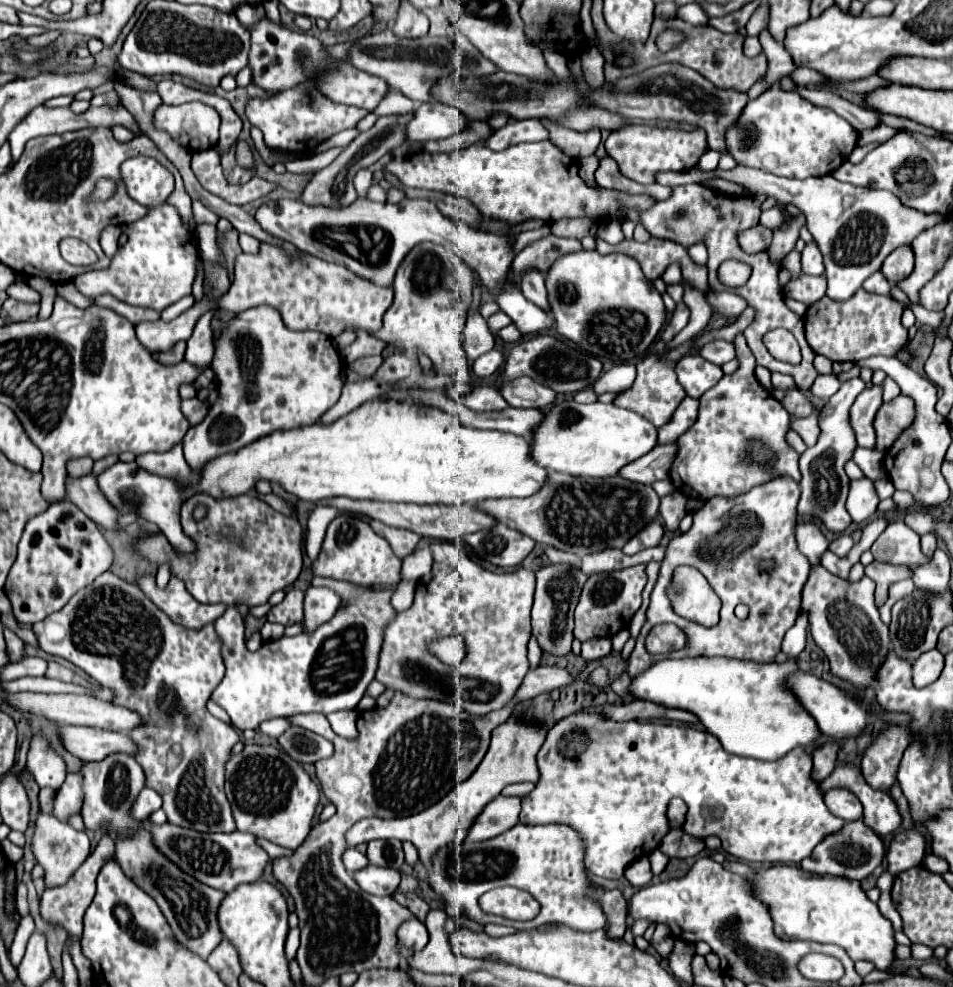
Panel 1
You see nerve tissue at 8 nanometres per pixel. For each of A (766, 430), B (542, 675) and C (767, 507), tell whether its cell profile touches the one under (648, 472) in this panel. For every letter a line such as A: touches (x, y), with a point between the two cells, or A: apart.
A: touches (673, 461)
B: apart
C: apart

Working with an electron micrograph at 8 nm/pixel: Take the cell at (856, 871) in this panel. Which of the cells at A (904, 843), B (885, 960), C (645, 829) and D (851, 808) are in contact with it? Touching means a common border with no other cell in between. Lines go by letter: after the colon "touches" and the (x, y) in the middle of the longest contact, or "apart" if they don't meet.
A: touches (885, 855)
B: touches (827, 875)
C: touches (821, 842)
D: touches (853, 821)

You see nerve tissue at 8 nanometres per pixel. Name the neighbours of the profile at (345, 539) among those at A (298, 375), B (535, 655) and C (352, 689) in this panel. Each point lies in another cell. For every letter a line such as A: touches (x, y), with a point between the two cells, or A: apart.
A: apart
B: apart
C: touches (353, 583)

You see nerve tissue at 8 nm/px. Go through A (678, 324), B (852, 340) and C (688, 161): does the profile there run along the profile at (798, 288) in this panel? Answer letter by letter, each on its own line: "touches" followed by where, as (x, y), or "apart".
A: apart
B: touches (816, 302)
C: apart

